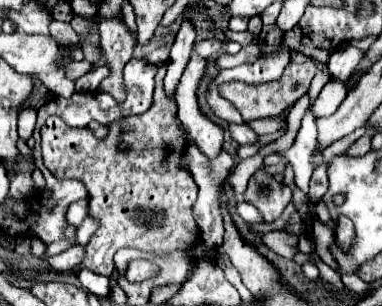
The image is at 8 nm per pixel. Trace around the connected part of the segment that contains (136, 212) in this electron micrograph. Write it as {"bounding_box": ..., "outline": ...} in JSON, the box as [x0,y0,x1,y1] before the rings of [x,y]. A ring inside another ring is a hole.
{"bounding_box":[42,65,206,275],"outline":[[[166,65],[158,67],[156,73],[156,89],[154,89],[154,103],[152,107],[140,115],[126,117],[112,123],[110,137],[104,141],[98,141],[90,129],[72,129],[68,127],[60,117],[50,117],[42,127],[42,159],[48,171],[58,179],[58,173],[64,173],[64,179],[80,179],[88,187],[90,195],[90,207],[100,207],[100,227],[92,235],[92,239],[86,245],[86,255],[82,263],[70,271],[62,271],[62,275],[76,275],[80,269],[90,269],[94,273],[112,275],[114,269],[114,253],[122,247],[136,247],[140,251],[148,253],[168,253],[170,249],[186,249],[190,257],[198,259],[206,251],[202,249],[202,243],[198,241],[198,227],[194,225],[192,217],[192,205],[198,195],[198,187],[194,185],[194,179],[186,169],[180,167],[182,161],[182,149],[186,149],[186,137],[184,129],[176,117],[176,101],[170,101],[164,93],[164,75]],[[128,141],[130,149],[120,153],[116,143]]]}

